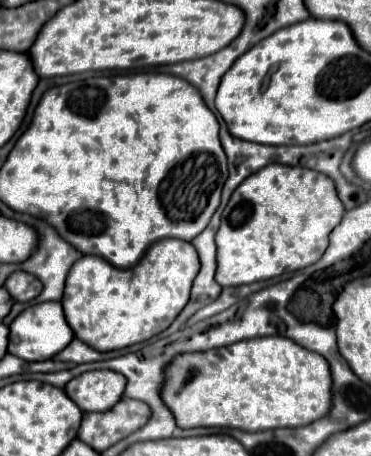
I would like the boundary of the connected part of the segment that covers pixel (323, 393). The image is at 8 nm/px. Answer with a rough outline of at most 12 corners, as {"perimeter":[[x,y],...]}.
{"perimeter":[[283,336],[185,352],[179,428],[295,428],[331,406],[323,356]]}

